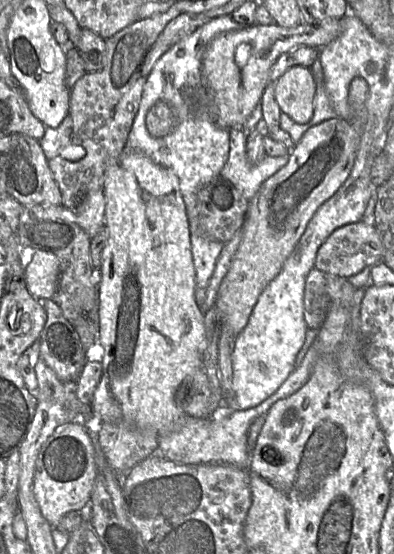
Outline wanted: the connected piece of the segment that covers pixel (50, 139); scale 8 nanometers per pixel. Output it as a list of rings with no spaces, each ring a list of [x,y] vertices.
[[[69,114],[57,128],[46,127],[39,144],[47,160],[60,156],[69,161],[78,161],[86,154],[81,140],[73,133],[73,120]]]

